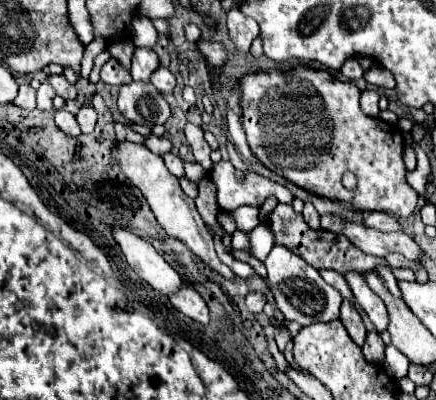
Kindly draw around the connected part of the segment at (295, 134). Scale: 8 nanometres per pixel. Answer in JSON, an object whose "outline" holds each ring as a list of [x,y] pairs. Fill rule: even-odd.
{"outline":[[[296,66],[292,72],[288,74],[282,74],[278,72],[276,68],[274,70],[256,70],[256,72],[246,72],[240,80],[240,88],[242,88],[242,128],[246,132],[246,140],[248,140],[248,146],[252,150],[252,154],[268,168],[272,170],[274,174],[290,180],[292,184],[308,190],[310,194],[318,196],[318,198],[326,198],[326,200],[332,200],[332,202],[344,202],[344,204],[350,204],[352,210],[356,212],[374,212],[374,210],[380,210],[380,212],[388,212],[388,214],[394,214],[398,218],[408,218],[414,208],[416,208],[416,202],[418,202],[418,194],[414,192],[414,188],[410,188],[410,184],[406,182],[406,168],[404,168],[404,162],[402,162],[402,152],[404,152],[404,136],[402,132],[398,130],[398,126],[394,124],[388,124],[380,118],[370,118],[366,116],[362,110],[360,110],[360,90],[354,86],[354,82],[342,82],[338,78],[332,78],[332,74],[328,74],[326,70],[314,70],[310,66]],[[346,170],[352,170],[356,176],[358,176],[358,188],[356,190],[346,190],[340,180],[342,180],[342,174]]]}

